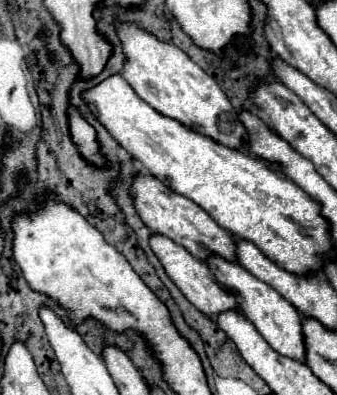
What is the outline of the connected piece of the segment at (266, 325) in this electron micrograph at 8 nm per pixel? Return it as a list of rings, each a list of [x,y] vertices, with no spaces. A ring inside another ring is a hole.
[[[209,256],[207,266],[211,268],[215,278],[225,288],[233,288],[233,294],[235,294],[235,298],[239,302],[239,308],[241,308],[243,316],[247,316],[247,320],[253,322],[253,326],[259,330],[259,334],[269,342],[269,346],[275,352],[279,352],[279,354],[283,354],[287,358],[293,358],[297,362],[305,362],[305,342],[303,342],[301,314],[279,292],[275,292],[269,284],[257,280],[241,264],[227,262],[227,260],[219,258],[219,256]]]

